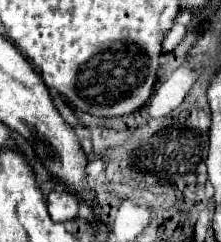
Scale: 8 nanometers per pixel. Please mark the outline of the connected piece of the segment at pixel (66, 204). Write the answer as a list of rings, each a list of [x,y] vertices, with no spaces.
[[[51,191],[47,197],[47,209],[49,209],[49,217],[55,223],[65,223],[65,221],[77,217],[79,201],[71,193]]]

